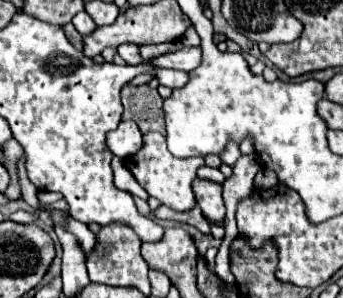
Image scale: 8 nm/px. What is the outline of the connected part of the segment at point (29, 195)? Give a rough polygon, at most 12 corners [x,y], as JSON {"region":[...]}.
{"region":[[25,157],[17,163],[23,199],[40,210],[37,188],[29,181]]}

